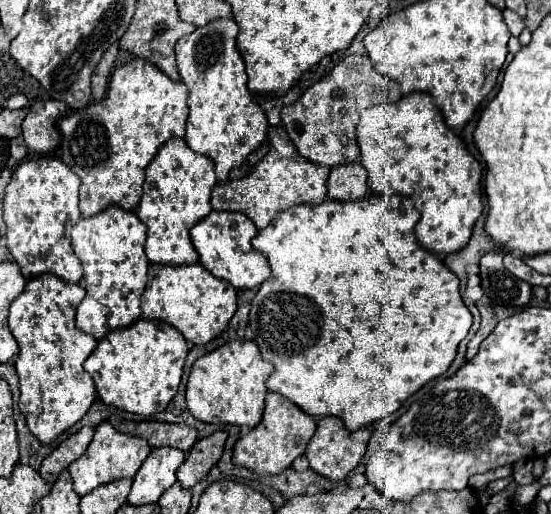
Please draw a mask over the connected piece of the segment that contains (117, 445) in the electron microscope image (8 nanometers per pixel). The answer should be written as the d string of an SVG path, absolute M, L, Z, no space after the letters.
M100 423L96 427L96 433L86 449L86 453L74 461L68 471L72 475L72 481L74 481L74 491L82 497L86 493L90 493L92 489L96 489L98 485L102 483L110 483L110 481L116 481L116 479L122 479L122 477L134 477L136 471L140 469L140 465L144 463L144 459L148 457L150 453L150 445L140 439L140 437L134 437L134 435L126 435L126 433L118 433L110 423Z

